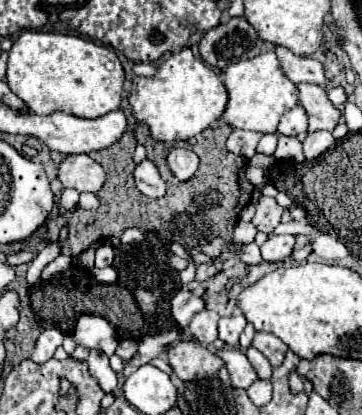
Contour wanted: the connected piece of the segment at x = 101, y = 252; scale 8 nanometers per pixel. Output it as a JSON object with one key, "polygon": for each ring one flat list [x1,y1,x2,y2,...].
{"polygon":[[108,243,100,245,96,249,96,267,108,267,108,265,112,265,112,261,114,261,112,245,108,245]]}

